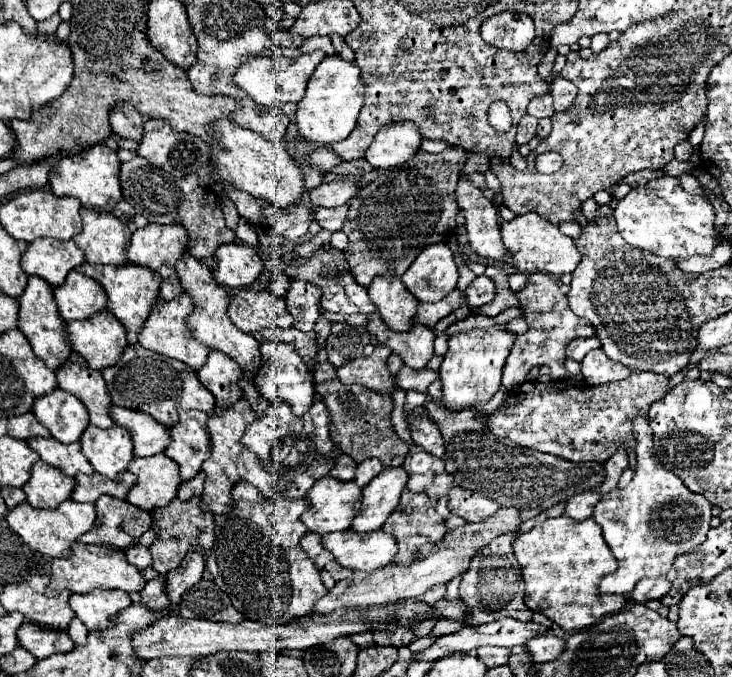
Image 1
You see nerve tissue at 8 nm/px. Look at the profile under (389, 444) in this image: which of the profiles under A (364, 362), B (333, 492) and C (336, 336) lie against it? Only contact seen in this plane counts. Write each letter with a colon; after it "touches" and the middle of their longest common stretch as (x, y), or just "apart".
A: touches (338, 379)
B: apart
C: touches (327, 358)

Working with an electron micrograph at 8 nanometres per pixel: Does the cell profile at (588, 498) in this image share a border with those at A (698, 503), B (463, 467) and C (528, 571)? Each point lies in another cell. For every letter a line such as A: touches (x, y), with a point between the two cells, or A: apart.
A: touches (595, 506)
B: touches (581, 492)
C: touches (576, 519)

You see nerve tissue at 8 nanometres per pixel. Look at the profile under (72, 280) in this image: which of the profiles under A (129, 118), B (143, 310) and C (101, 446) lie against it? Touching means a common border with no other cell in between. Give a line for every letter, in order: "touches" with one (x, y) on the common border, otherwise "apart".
A: apart
B: touches (95, 281)
C: apart

